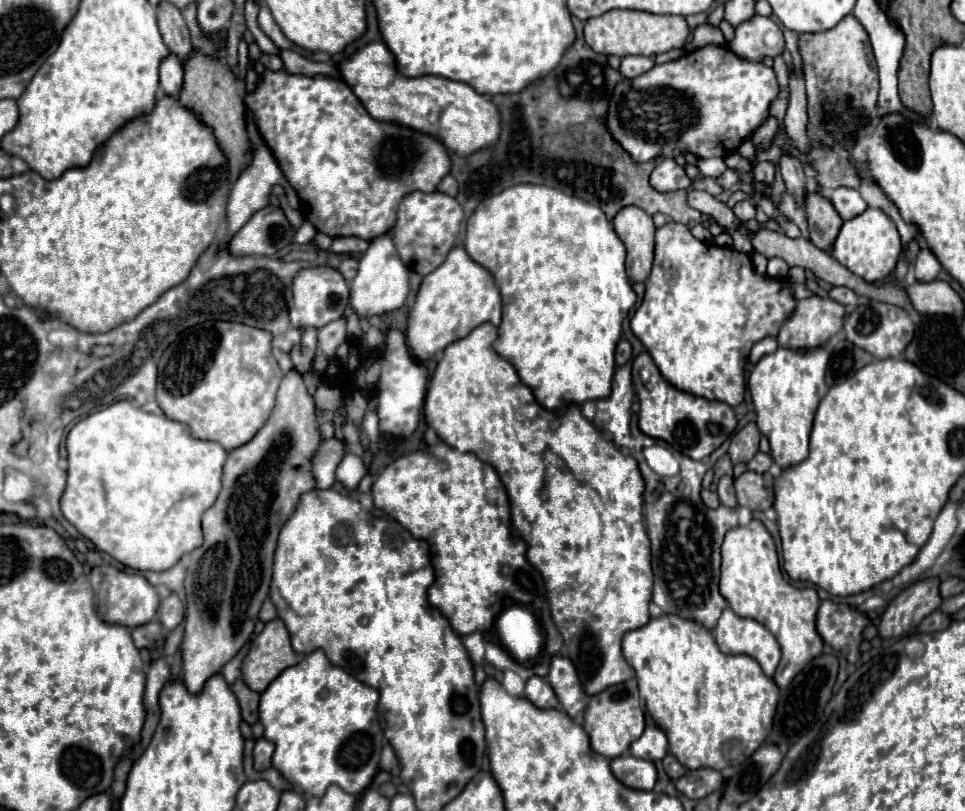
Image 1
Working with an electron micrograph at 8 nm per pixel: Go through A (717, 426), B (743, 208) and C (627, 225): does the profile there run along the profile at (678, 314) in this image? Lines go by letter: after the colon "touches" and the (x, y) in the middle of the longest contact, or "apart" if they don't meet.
A: touches (682, 389)
B: apart
C: touches (653, 255)

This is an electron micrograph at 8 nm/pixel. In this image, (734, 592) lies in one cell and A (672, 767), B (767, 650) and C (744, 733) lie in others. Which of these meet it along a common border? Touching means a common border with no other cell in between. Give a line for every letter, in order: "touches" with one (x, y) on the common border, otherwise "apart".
A: apart
B: touches (767, 629)
C: touches (776, 685)

